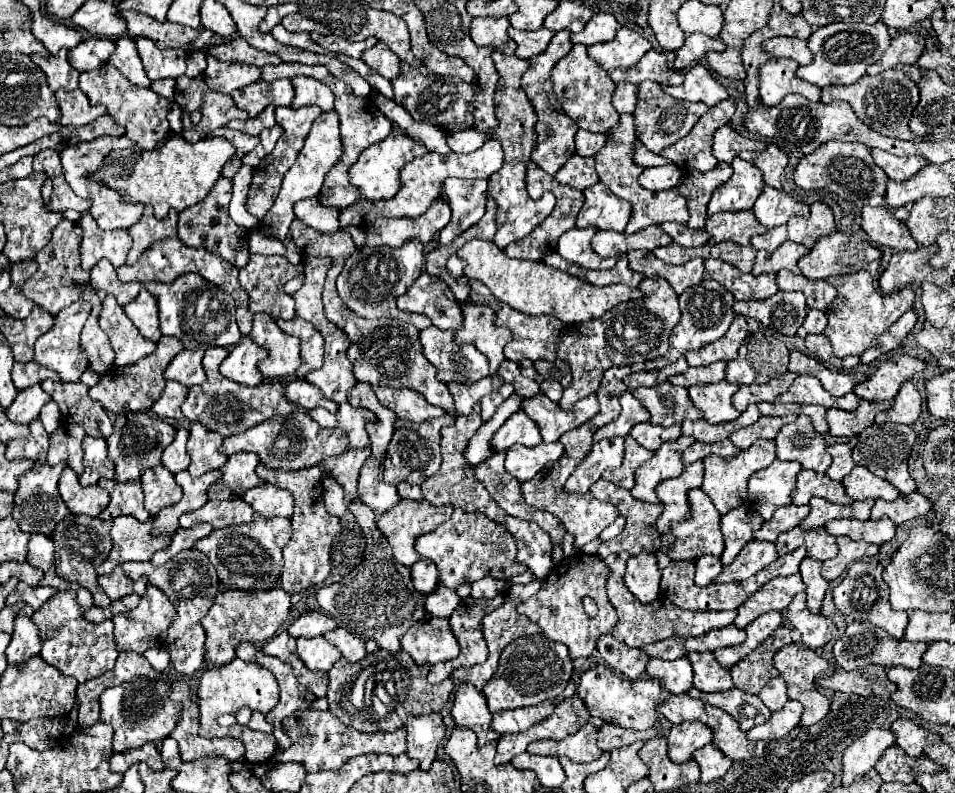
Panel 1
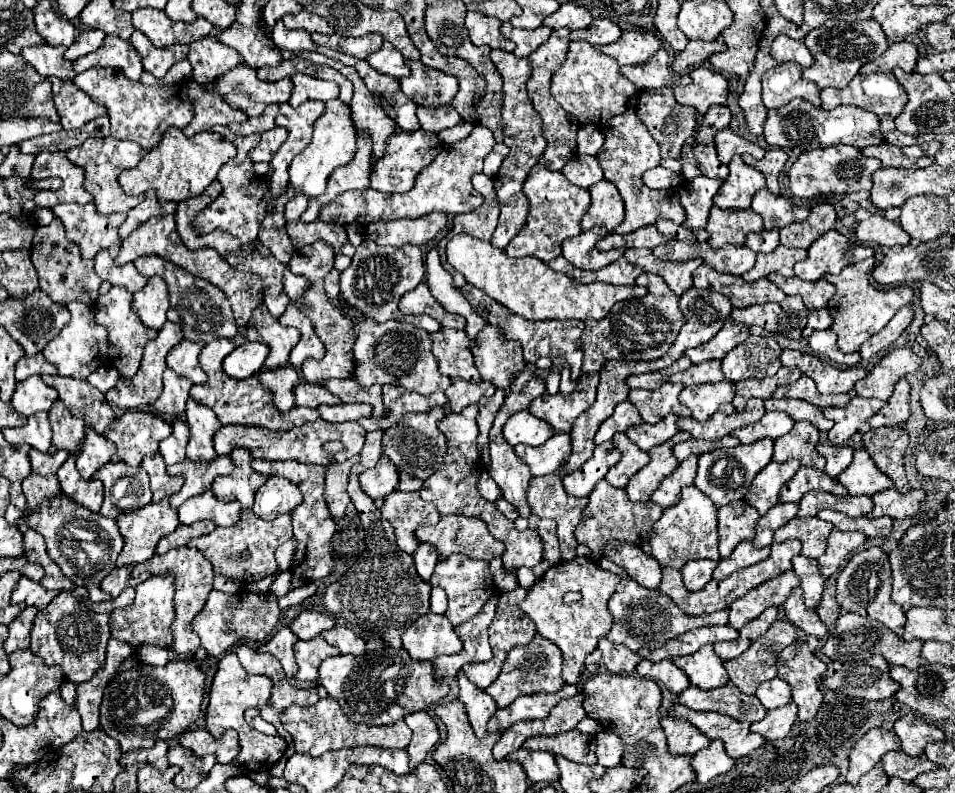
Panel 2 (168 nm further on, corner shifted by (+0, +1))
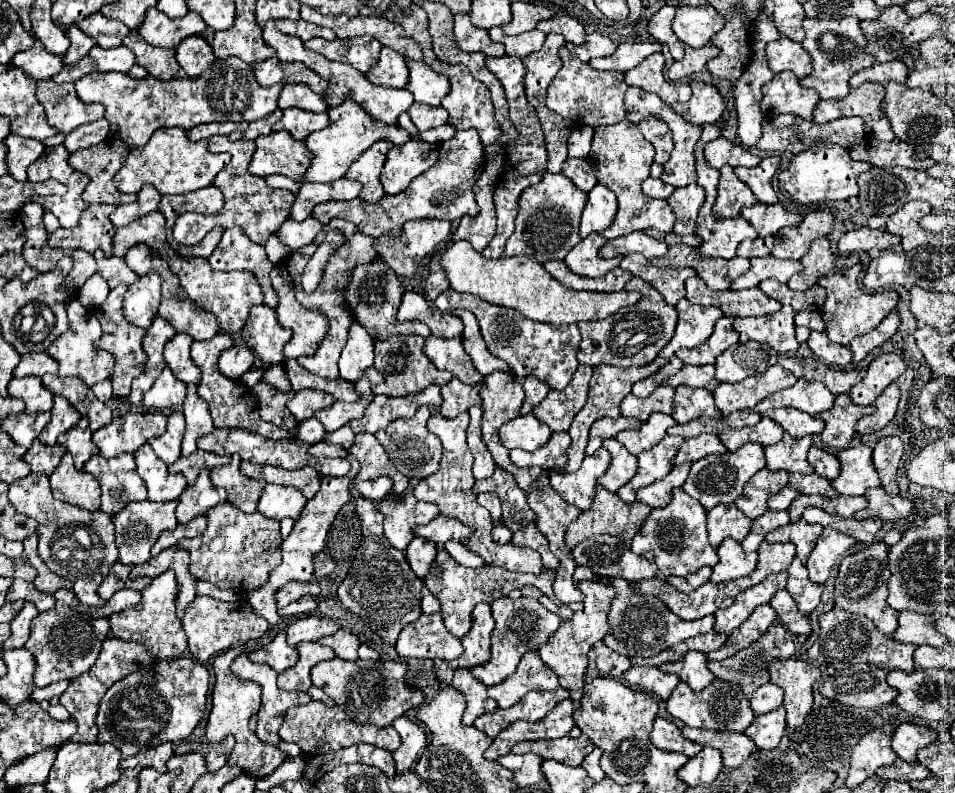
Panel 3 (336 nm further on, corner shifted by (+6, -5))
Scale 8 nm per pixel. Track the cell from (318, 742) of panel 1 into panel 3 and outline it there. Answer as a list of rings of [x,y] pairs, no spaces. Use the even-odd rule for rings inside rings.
[[[313,700],[305,706],[295,706],[289,708],[285,714],[285,722],[279,730],[281,740],[285,742],[293,742],[297,744],[303,754],[307,756],[317,756],[317,754],[327,754],[327,752],[335,752],[339,748],[347,748],[353,744],[373,744],[379,748],[385,748],[389,752],[395,752],[401,746],[401,736],[395,732],[393,726],[387,728],[377,728],[373,724],[357,724],[353,720],[349,720],[341,708],[337,706],[327,706],[325,702]]]

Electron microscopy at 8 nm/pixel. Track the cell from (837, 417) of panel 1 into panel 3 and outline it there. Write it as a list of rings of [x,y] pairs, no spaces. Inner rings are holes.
[[[835,396],[833,410],[817,414],[825,422],[825,430],[821,432],[823,442],[833,450],[843,450],[855,436],[857,422],[865,416],[875,412],[873,406],[855,406],[849,396]]]

